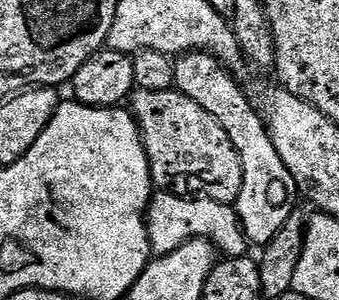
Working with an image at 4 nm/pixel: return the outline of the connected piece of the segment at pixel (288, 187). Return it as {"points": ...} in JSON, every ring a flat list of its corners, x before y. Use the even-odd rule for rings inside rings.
{"points":[[185,52,174,61,174,66,174,87,177,91,193,98,201,110,213,114,213,118,221,122,221,130,229,134,229,142,233,142,233,150,237,150,241,158,243,171,241,194,235,199,233,207,248,241,252,245,266,246,296,212,295,199,301,196,299,185,293,174,289,174,289,166,281,162,281,154,277,154,277,146,273,146,273,138,263,117,252,104,245,88,243,92,242,86,235,81,238,79,228,65,208,52]]}

